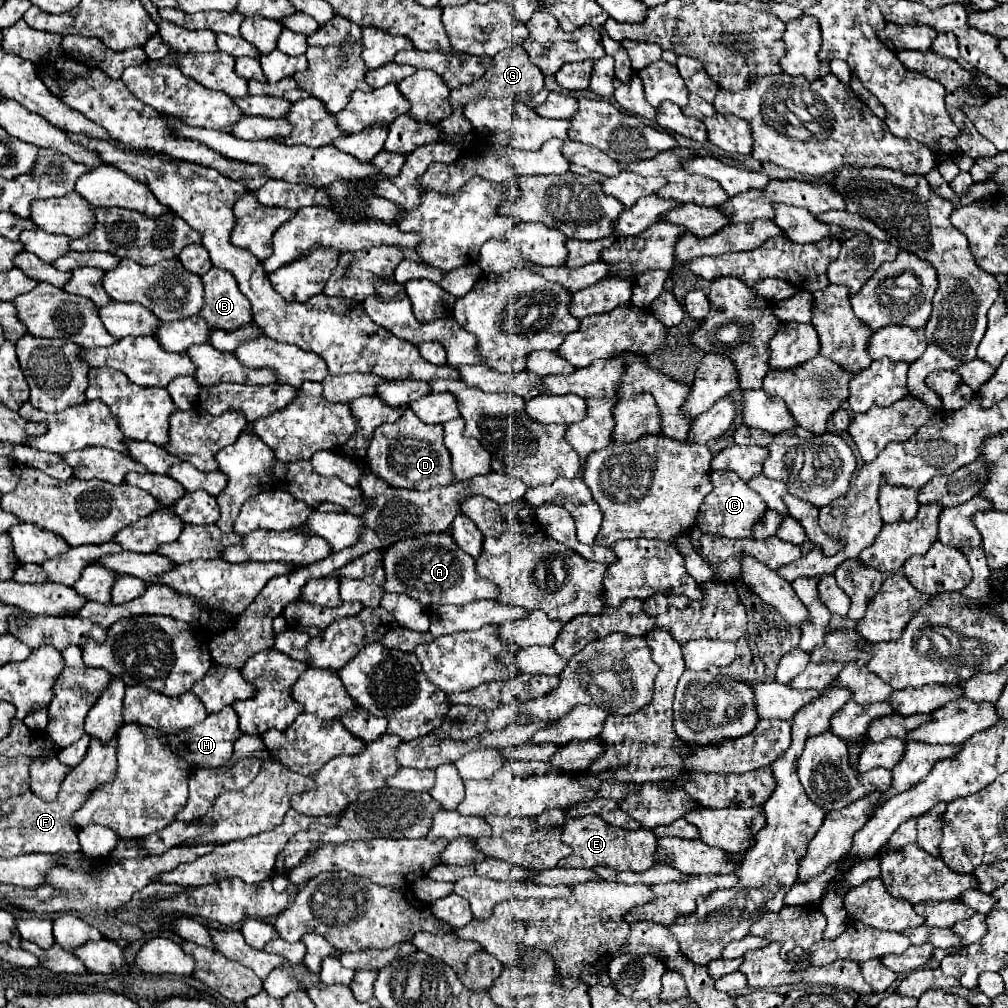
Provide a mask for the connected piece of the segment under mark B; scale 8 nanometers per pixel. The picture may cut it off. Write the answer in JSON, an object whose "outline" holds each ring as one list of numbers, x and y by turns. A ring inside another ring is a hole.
{"outline":[[212,266,202,276,202,284,204,284,204,306,200,310,200,316,212,328,232,332,252,322,248,298,240,292,232,272]]}

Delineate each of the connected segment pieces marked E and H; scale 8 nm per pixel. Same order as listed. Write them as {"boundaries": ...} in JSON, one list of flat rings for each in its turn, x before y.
{"boundaries":[[[596,816,572,818,566,820,562,830,562,842,572,848,572,854,562,858,558,866,576,866,576,868,592,868,592,866,610,866,616,870,648,870,652,866,652,852,656,850,656,836,650,828,616,828]],[[226,706,216,714,208,714,204,722,200,722,200,724,196,724,192,728,180,730,176,734,170,734,170,732,164,732,164,730,158,730,158,732,164,738,164,742,168,742,172,752,182,756,184,760,188,760,188,764,192,764,192,768,216,768,216,766,222,766,228,758,232,758,234,740,242,736,242,732,236,726,236,712,234,712,232,706]]]}

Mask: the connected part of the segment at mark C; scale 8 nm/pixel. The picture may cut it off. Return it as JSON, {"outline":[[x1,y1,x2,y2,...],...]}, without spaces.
{"outline":[[712,472,710,480,714,484,714,490,704,498,696,516,696,524,700,526,700,530,706,534,720,534,728,538,750,536,752,524,756,524,756,520,760,520,766,510,764,500,754,490,750,490,746,482,740,480,734,472]]}

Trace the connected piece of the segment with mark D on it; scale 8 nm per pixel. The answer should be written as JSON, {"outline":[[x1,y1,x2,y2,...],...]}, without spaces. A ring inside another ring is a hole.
{"outline":[[406,408,398,422,382,424,376,428,366,452,366,464,374,476,382,478,392,488,428,490,434,486,450,484,454,480,450,472,450,456,444,448,442,436,442,424,424,424,410,408],[398,452,402,456,398,456]]}

